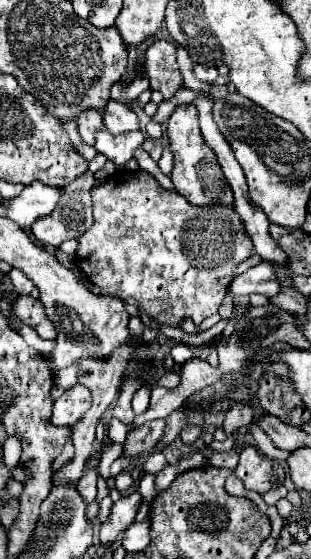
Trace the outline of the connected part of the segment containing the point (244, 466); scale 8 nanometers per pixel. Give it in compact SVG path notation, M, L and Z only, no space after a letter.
M245 446L239 458L239 464L235 468L235 474L241 478L247 490L265 494L273 486L283 484L287 470L279 462L261 454L259 448Z

